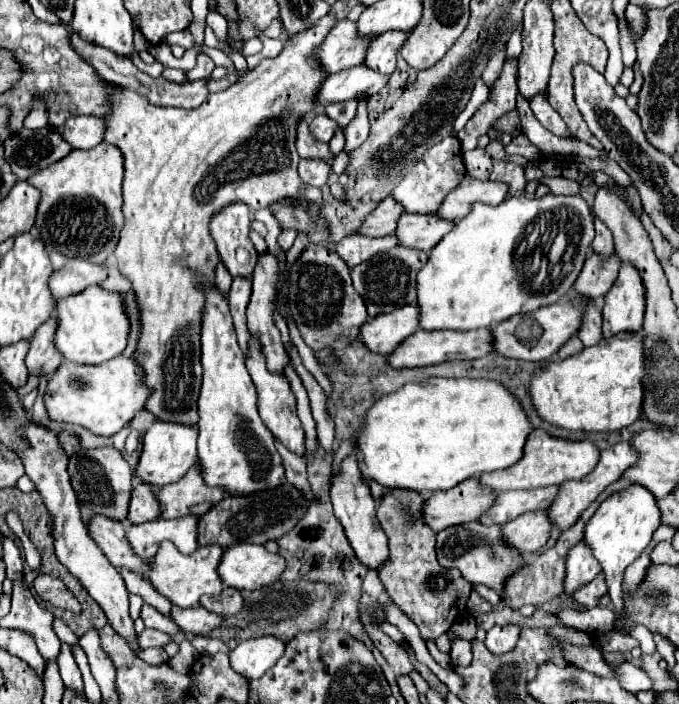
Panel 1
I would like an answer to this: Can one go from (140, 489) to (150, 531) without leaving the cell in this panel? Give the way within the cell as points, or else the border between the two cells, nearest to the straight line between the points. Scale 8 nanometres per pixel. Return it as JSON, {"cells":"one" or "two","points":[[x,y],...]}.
{"cells":"two","points":[[127,524],[144,524],[145,522],[150,522],[151,520],[157,520],[157,518],[160,517]]}

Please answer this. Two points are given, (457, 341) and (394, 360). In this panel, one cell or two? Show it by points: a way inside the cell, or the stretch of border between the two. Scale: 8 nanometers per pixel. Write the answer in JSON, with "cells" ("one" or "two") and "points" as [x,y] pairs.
{"cells":"one","points":[[425,347]]}

